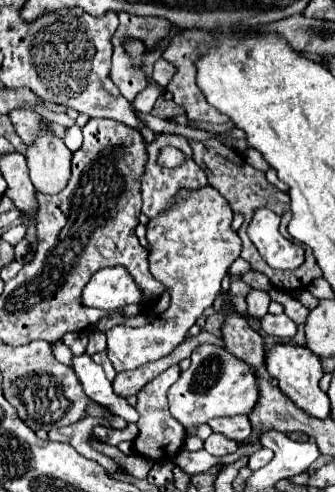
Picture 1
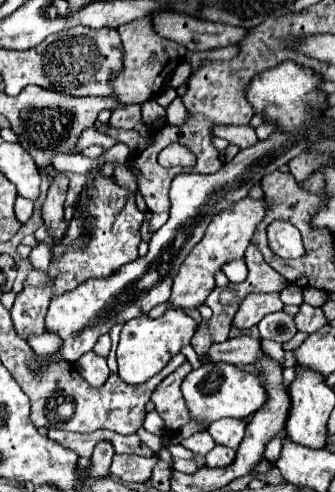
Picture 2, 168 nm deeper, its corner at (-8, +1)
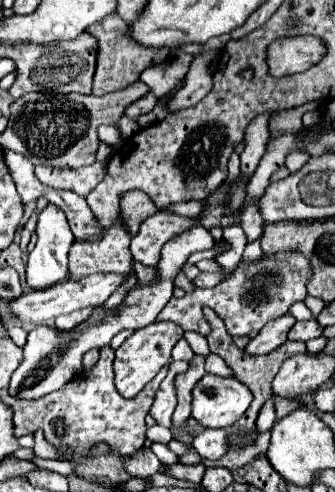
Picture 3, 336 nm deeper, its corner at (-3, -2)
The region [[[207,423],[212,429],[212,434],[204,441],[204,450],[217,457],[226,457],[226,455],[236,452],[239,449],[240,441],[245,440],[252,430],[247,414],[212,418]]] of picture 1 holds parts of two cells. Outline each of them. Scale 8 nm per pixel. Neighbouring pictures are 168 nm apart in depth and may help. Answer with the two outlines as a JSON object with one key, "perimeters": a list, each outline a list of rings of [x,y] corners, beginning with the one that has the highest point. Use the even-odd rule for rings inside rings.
{"perimeters":[[[[247,414],[212,418],[207,423],[212,433],[223,434],[225,438],[231,438],[239,443],[245,440],[252,430]]],[[[212,433],[207,440],[204,441],[204,450],[212,454],[212,456],[226,457],[239,449],[239,442],[235,442],[231,438],[225,438],[223,434]]]]}

